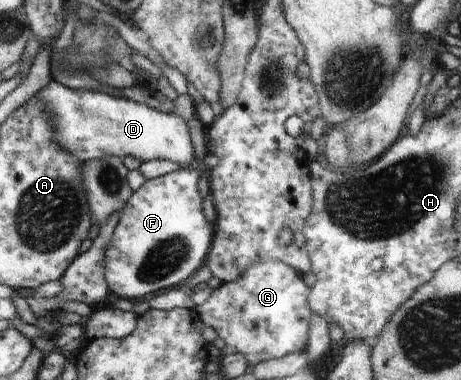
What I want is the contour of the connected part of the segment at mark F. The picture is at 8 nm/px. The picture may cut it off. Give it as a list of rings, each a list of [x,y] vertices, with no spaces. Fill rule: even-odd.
[[[180,168],[164,176],[145,179],[121,210],[119,221],[105,252],[104,276],[113,297],[142,300],[160,293],[192,276],[206,262],[213,236],[214,223],[208,222],[202,211],[203,198],[198,193],[199,168]]]

